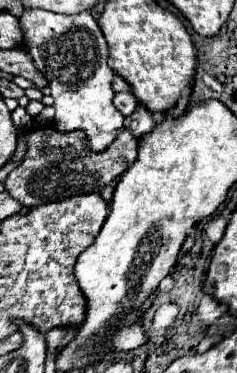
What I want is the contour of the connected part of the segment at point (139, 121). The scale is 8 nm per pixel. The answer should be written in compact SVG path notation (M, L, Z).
M138 104L138 108L134 110L134 116L126 116L124 118L124 126L134 130L136 138L150 132L150 128L154 128L154 116L150 114L150 110L146 110L142 104Z

